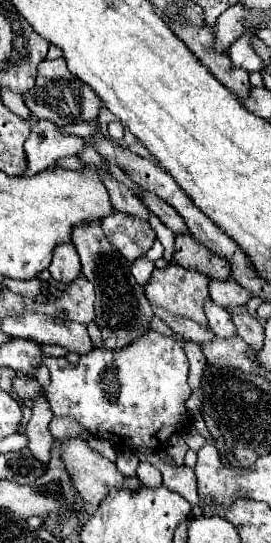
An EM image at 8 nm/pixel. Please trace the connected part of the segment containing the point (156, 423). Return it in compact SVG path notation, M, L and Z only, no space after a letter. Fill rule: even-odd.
M150 329L142 339L118 351L94 349L76 365L66 357L44 357L36 379L46 391L54 415L78 419L90 433L112 439L122 449L152 447L164 449L168 437L188 419L184 407L190 397L188 359L182 343Z

